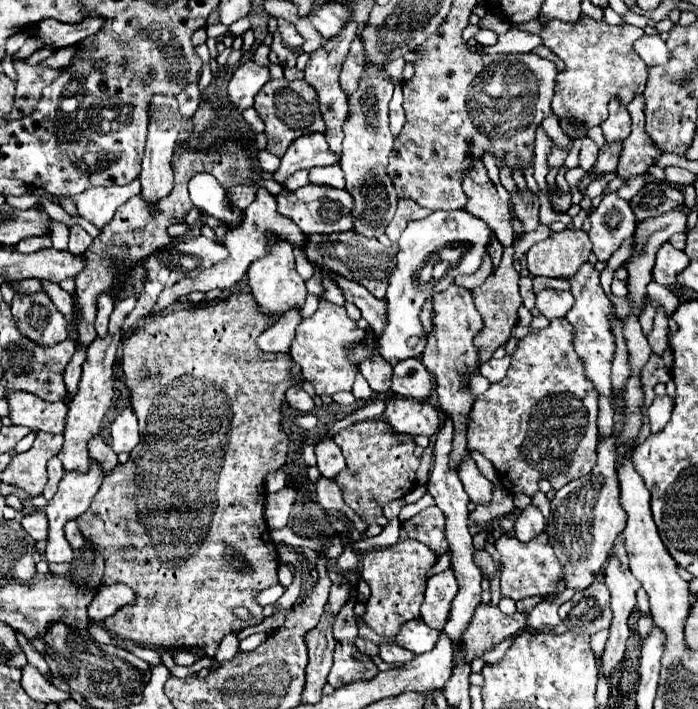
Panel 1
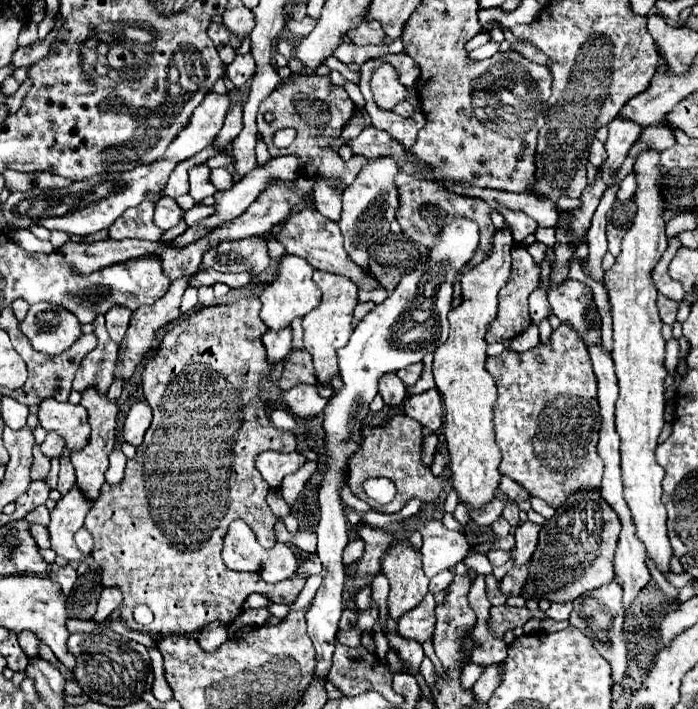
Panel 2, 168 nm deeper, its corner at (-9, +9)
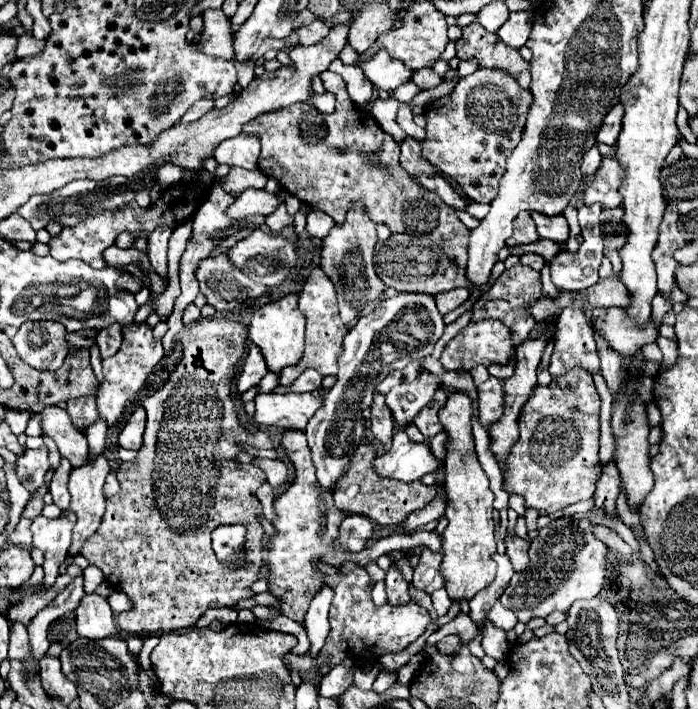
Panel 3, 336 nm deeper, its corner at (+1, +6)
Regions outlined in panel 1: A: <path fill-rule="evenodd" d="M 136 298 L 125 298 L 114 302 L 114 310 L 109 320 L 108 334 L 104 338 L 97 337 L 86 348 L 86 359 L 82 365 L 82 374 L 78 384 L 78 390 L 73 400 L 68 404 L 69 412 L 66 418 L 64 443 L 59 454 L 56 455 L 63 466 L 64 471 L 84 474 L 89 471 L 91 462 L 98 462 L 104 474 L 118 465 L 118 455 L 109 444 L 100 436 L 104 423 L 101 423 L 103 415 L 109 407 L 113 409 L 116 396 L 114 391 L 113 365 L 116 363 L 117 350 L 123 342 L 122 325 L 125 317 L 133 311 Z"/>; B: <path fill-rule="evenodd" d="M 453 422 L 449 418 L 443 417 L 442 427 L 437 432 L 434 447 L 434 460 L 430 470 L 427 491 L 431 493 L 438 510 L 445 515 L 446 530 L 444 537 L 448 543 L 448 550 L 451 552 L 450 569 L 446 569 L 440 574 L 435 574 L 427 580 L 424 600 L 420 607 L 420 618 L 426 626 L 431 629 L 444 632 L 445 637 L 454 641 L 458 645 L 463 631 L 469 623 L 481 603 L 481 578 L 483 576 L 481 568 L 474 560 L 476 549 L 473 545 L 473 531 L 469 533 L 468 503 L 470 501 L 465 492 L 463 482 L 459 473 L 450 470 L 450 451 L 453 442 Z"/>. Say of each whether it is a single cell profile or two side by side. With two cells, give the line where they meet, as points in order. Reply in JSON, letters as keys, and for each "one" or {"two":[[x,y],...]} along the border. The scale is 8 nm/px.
{"A":{"two":[[99,436],[97,435],[87,445],[89,457],[92,461]]},"B":{"two":[[450,569],[457,583],[457,591],[450,605],[448,618],[443,627],[444,631]]}}

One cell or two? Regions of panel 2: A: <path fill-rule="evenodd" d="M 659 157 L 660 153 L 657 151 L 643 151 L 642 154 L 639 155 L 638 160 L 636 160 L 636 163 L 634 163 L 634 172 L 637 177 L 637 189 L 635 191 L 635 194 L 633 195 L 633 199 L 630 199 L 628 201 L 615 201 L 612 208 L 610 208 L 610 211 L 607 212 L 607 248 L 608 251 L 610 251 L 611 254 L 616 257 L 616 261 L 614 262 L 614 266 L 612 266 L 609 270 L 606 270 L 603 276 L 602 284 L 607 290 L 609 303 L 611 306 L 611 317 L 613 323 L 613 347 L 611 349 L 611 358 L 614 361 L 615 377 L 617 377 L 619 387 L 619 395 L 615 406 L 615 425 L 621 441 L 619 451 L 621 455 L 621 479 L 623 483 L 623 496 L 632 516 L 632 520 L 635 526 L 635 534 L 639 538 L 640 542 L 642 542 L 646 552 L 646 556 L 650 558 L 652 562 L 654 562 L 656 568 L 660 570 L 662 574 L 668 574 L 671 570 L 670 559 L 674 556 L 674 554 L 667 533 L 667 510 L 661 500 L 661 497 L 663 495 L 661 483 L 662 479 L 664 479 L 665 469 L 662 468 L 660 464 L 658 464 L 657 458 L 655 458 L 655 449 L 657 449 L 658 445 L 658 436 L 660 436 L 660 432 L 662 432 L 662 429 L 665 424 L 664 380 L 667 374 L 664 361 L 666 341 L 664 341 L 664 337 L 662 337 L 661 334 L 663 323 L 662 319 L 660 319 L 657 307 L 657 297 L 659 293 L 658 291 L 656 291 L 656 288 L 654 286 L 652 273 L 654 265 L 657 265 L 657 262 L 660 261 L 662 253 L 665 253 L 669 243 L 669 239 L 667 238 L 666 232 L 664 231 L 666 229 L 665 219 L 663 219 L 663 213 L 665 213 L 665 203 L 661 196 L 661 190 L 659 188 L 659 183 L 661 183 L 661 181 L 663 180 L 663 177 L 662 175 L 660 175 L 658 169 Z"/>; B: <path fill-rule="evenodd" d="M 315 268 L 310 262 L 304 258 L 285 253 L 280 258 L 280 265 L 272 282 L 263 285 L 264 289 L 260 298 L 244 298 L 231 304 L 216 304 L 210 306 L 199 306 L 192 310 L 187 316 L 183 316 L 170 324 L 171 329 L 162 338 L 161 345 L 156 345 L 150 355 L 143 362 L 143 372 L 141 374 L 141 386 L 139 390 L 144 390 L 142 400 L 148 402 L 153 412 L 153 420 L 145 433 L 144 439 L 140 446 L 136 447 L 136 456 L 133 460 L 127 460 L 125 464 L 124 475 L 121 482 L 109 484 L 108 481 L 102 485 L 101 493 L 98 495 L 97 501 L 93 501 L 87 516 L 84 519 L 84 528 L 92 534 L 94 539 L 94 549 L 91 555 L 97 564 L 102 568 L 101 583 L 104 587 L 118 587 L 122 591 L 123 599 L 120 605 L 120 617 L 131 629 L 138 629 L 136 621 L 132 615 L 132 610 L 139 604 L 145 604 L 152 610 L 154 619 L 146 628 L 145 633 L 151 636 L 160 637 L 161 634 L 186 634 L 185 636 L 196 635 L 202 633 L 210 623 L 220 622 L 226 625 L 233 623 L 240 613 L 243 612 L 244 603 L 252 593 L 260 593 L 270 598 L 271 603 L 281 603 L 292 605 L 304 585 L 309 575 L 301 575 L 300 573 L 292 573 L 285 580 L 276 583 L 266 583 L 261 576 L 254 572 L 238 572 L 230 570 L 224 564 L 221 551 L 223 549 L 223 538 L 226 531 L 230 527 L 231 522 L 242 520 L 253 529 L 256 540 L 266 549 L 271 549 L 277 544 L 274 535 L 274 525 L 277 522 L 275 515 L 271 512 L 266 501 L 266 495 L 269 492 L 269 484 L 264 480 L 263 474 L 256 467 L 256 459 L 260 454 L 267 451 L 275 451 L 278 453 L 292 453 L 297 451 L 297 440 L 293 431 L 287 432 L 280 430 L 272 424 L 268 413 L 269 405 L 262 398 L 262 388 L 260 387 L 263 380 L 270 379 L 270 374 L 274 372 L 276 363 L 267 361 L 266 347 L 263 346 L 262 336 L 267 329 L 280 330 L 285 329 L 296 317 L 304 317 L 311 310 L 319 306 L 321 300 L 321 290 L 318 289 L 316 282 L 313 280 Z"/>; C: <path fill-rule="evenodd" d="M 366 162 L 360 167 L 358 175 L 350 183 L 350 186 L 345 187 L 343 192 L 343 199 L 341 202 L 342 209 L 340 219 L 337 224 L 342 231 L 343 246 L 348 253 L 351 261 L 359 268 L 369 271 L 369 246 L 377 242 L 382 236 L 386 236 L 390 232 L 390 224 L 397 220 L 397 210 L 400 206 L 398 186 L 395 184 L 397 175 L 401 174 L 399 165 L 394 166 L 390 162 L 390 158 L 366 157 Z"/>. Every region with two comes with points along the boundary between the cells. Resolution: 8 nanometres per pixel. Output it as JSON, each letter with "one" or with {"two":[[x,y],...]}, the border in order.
{"A":{"two":[[633,199],[634,213],[629,227],[621,237],[620,250],[616,257]]},"B":{"two":[[259,298],[261,304],[259,315],[267,328]]},"C":"one"}

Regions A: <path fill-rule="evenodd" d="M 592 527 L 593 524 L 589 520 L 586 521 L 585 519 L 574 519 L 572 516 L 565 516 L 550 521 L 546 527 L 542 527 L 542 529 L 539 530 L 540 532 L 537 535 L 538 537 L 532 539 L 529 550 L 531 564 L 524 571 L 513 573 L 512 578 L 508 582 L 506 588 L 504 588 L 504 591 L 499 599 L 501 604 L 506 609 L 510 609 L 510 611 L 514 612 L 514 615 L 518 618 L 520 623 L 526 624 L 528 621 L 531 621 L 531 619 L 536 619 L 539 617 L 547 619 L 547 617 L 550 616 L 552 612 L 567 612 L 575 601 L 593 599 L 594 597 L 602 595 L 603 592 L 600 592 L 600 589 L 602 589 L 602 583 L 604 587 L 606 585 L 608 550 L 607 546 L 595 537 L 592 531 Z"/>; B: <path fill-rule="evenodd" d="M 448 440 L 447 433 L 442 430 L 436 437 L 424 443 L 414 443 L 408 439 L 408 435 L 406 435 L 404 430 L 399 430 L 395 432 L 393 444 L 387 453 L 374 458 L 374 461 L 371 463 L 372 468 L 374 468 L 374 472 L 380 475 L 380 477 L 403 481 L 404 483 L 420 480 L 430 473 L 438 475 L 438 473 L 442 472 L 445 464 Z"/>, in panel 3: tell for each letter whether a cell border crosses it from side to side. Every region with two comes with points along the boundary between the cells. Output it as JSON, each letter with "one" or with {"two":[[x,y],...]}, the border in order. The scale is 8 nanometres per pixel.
{"A":"one","B":{"two":[[427,441],[431,447],[431,452],[436,457],[444,460]]}}

